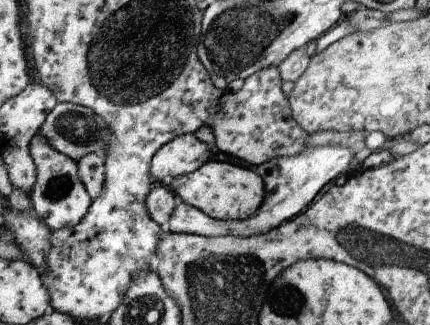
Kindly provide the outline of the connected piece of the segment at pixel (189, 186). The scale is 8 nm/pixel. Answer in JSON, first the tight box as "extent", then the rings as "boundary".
{"extent":[169,157,267,220],"boundary":[[[218,157],[194,173],[178,177],[176,181],[170,182],[169,187],[179,200],[220,220],[246,220],[254,217],[267,194],[266,183],[258,172],[252,172],[246,165],[237,165],[236,161],[221,160]]]}

